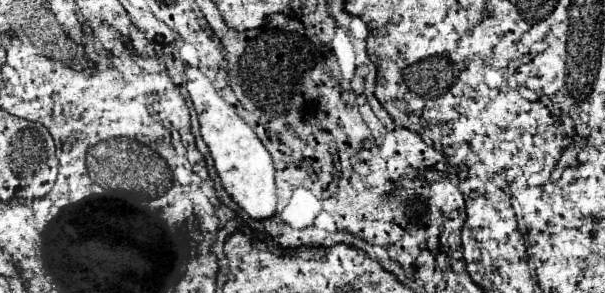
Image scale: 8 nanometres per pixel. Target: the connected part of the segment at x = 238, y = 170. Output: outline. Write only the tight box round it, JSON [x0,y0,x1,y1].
[186,67,276,221]

